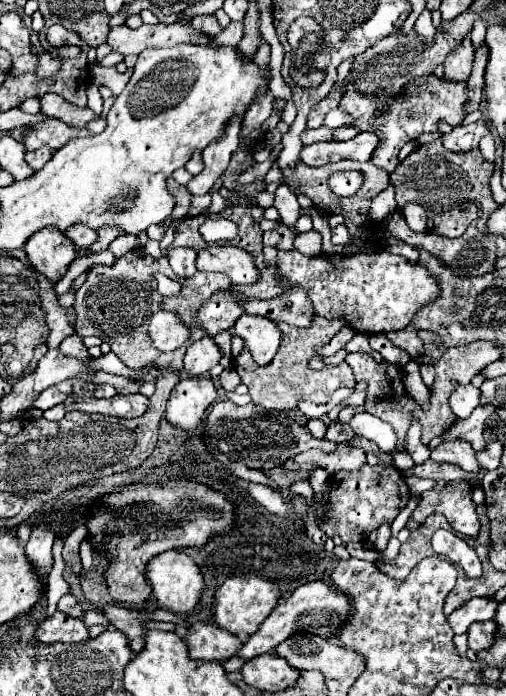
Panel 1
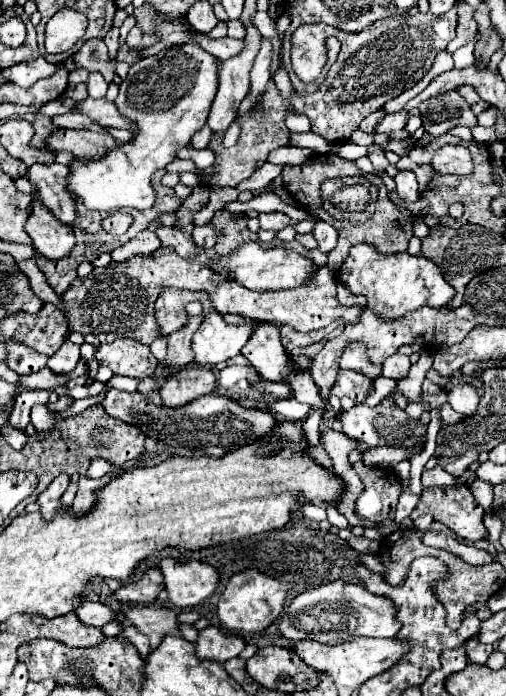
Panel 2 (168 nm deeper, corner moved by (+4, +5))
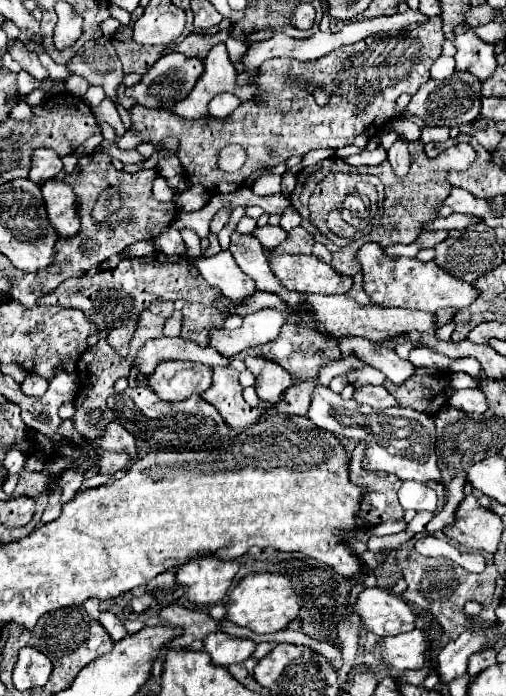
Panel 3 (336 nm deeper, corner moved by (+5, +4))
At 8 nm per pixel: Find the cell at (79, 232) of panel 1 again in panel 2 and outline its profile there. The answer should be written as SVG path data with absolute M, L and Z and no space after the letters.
M33 164L27 168L25 178L35 186L33 190L33 200L41 200L45 208L49 208L57 220L65 226L75 224L75 202L65 190L65 176L67 176L67 166L65 164Z

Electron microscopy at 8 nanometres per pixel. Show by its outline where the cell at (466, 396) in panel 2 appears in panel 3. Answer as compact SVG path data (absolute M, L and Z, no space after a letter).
M460 389L448 399L448 405L466 413L484 413L488 409L486 395L480 389Z

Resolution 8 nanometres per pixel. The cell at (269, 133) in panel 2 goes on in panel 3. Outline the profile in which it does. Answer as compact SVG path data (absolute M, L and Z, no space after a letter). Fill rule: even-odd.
M430 17L424 25L412 25L408 29L402 29L398 33L386 35L386 33L378 33L374 37L366 37L354 45L346 45L340 47L338 51L320 57L318 61L294 61L294 59L270 59L266 63L260 65L260 79L256 89L260 91L260 95L268 101L268 105L260 105L254 101L246 101L242 103L230 117L226 119L214 119L214 117L202 117L196 121L184 119L180 115L176 115L170 109L150 109L150 107L134 107L130 109L130 117L132 117L132 129L136 135L144 137L146 143L154 143L154 147L162 149L160 139L164 139L166 135L174 135L180 139L180 161L186 167L186 177L192 185L204 185L208 191L216 191L216 193L234 193L250 173L254 173L258 167L266 167L266 165L278 165L280 161L286 161L292 155L304 155L308 151L314 149L340 149L346 145L356 145L360 149L366 147L366 143L378 135L382 131L380 125L384 125L386 121L390 121L396 115L396 101L402 93L414 95L418 91L418 87L430 79L430 67L432 63L438 59L438 55L442 53L442 43L444 43L444 33L442 33L442 19L440 17ZM294 75L298 79L308 79L310 83L322 85L324 91L332 91L330 103L326 107L318 107L314 103L314 97L304 91L302 87L294 87L286 83L286 77ZM358 109L364 109L362 115L356 115ZM226 145L242 145L248 153L248 165L242 165L236 173L226 173L222 169L218 169L216 157L220 153L222 147Z

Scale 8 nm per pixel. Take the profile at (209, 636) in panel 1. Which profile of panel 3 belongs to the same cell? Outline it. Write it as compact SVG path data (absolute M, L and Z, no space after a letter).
M210 633L204 639L204 651L210 653L212 663L228 667L232 663L242 663L252 657L256 643L250 639L238 639L228 633Z

